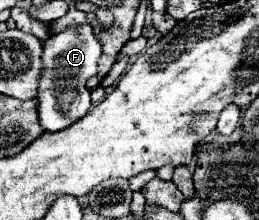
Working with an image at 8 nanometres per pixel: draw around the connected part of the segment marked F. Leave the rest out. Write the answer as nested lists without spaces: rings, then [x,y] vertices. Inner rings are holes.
[[[71,26],[69,30],[61,32],[61,34],[53,34],[49,40],[43,42],[45,70],[43,70],[43,76],[39,80],[39,96],[37,96],[37,100],[39,100],[39,120],[41,120],[41,126],[47,132],[59,132],[59,130],[75,124],[77,120],[81,120],[89,112],[91,100],[89,100],[89,90],[85,88],[85,82],[87,82],[87,78],[97,74],[99,56],[101,56],[101,44],[95,38],[91,26]]]

